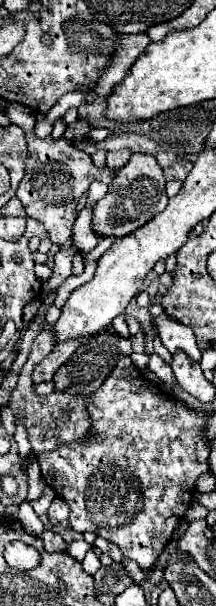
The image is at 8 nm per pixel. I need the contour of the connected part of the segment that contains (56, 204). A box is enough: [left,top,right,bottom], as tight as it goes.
[16,133,114,245]

